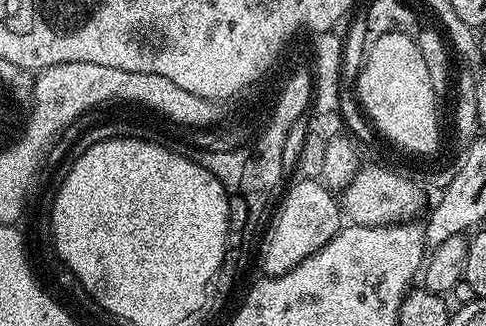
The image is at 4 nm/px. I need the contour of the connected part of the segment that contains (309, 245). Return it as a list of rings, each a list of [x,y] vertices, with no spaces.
[[[292,180],[273,211],[275,214],[259,241],[258,272],[264,277],[280,277],[293,271],[302,261],[319,253],[321,247],[332,241],[341,228],[340,202],[322,180]]]

